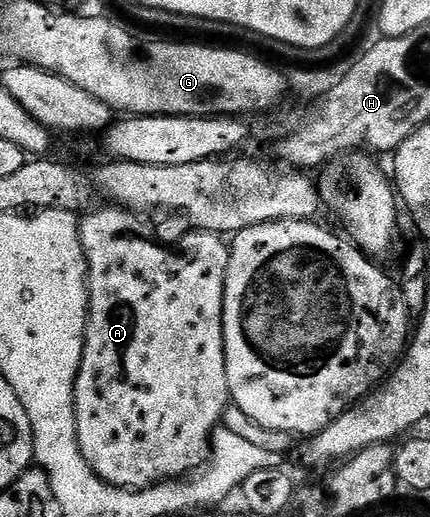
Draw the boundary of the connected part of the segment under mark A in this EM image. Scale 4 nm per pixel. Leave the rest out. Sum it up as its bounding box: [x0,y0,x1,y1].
[75,205,231,491]

